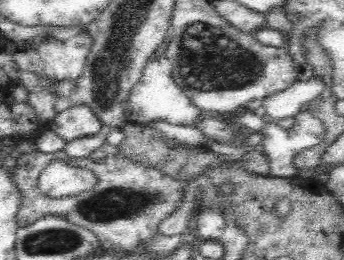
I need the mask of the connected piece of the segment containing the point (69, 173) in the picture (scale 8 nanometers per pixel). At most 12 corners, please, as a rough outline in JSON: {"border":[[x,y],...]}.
{"border":[[53,158],[38,178],[52,198],[77,197],[99,183],[91,169]]}

